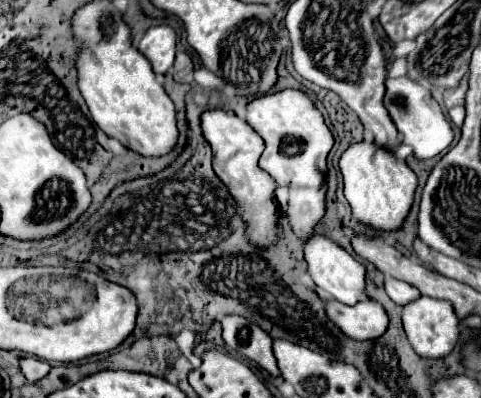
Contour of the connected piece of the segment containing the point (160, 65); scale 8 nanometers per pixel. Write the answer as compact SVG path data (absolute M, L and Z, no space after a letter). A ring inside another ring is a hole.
M167 25L151 27L139 41L137 49L149 59L157 75L165 75L175 61L175 31Z

